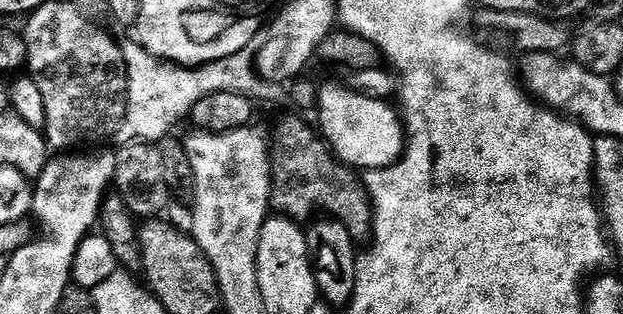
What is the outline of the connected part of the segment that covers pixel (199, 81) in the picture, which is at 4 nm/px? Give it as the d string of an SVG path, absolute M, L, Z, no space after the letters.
M138 41L123 42L120 45L122 60L125 64L124 113L118 121L115 132L123 142L141 141L151 144L160 143L173 128L169 122L160 122L163 115L167 118L186 117L192 107L201 99L219 92L242 93L243 87L243 52L227 56L225 59L200 64L195 68L175 65L160 61L147 52Z

